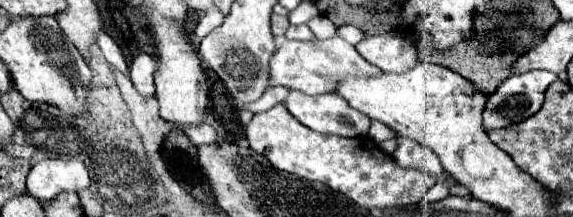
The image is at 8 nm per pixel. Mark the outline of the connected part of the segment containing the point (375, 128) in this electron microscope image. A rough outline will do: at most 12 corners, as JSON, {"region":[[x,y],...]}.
{"region":[[372,120],[368,136],[382,144],[384,140],[396,138],[386,124]]}

